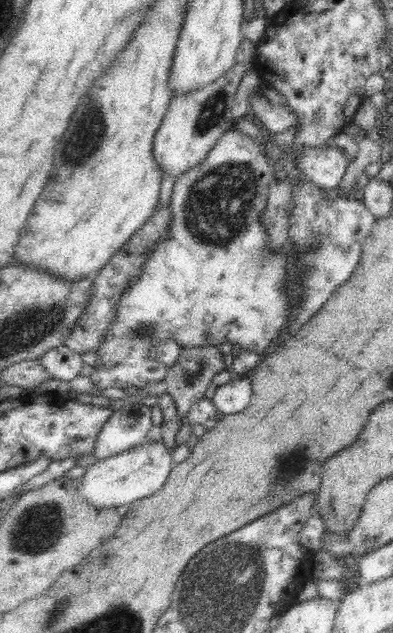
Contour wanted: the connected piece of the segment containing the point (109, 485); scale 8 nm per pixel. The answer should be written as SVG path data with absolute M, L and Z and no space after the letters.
M144 440L126 451L97 460L88 465L83 475L78 477L80 495L84 496L86 503L98 509L129 506L134 500L148 497L164 485L174 466L172 452L173 450L168 451L162 440Z

